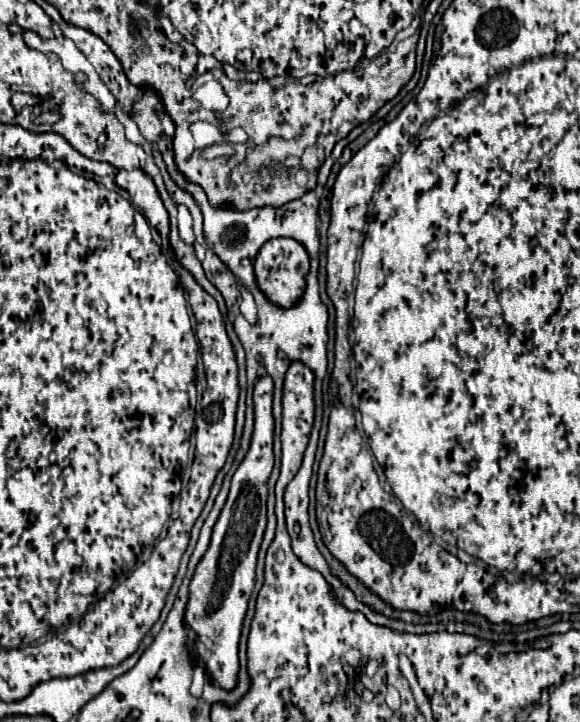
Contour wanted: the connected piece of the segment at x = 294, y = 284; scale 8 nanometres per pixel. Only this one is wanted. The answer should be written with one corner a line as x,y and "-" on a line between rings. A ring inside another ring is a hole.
275,237
263,243
255,261
253,261
255,281
259,291
279,309
291,309
297,305
305,293
305,277
309,273
309,255
305,247
295,239

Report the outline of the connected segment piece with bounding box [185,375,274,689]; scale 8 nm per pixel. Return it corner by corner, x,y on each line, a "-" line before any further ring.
269,375
259,377
253,391
255,425
249,451
239,463
231,479
227,503
213,527
211,543
203,559
197,563
195,575
189,585
189,601
185,623
195,633
191,649
195,657
207,665
213,681
223,689
233,689
239,669
239,635
247,611
247,601
255,585
255,563
261,537
267,525
267,479
274,467
273,435
274,418
271,415
274,382

